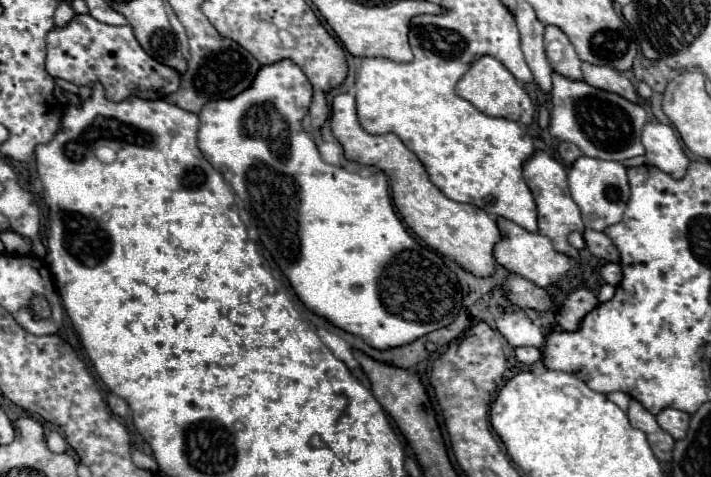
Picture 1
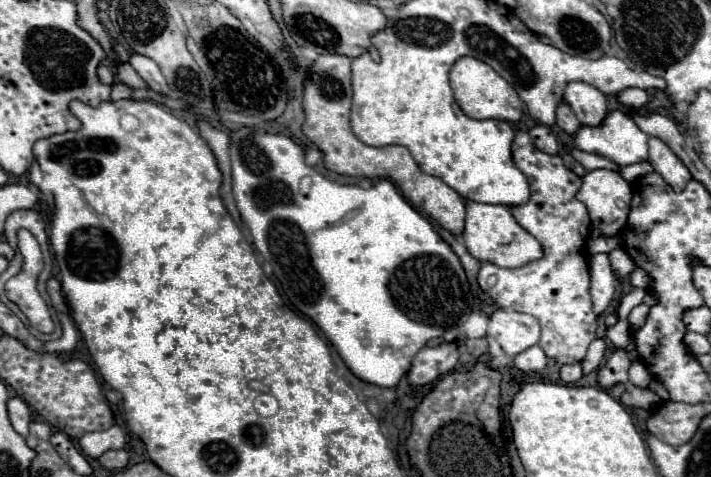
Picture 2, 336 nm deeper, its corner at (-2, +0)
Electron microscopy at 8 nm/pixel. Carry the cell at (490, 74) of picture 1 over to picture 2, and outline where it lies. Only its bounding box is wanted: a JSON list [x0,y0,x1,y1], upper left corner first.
[449,57,523,123]

